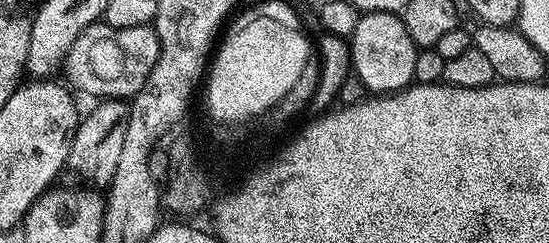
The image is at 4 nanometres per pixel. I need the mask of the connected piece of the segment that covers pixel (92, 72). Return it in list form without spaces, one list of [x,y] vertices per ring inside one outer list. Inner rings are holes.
[[[98,21],[87,29],[83,29],[83,33],[79,33],[75,37],[75,45],[71,45],[71,49],[65,54],[63,71],[65,69],[65,75],[69,78],[68,86],[78,92],[80,92],[79,90],[86,91],[89,95],[97,95],[96,97],[106,99],[128,100],[143,89],[158,57],[159,41],[152,26],[113,27],[107,22]]]

